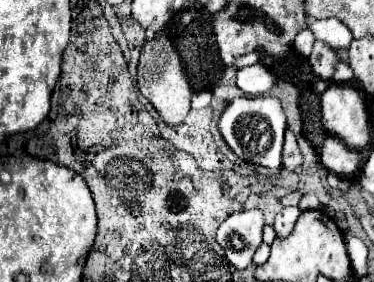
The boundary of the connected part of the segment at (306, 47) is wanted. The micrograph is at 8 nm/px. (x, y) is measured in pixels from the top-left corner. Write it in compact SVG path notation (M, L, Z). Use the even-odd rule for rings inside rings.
M302 29L296 39L294 39L294 49L304 55L304 57L310 57L310 51L312 51L312 43L314 43L314 37L312 37L312 31L310 29Z

